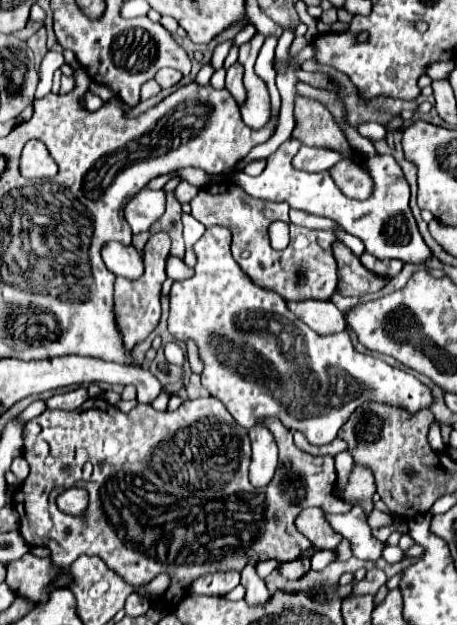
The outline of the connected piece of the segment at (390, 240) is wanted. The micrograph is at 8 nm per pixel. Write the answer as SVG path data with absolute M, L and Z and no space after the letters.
M287 139L273 155L267 157L267 167L263 169L261 175L249 177L245 173L233 173L231 181L235 181L253 197L277 202L287 201L293 209L335 221L341 229L359 237L365 243L365 251L369 251L377 259L401 259L405 263L425 263L425 259L431 257L431 251L425 245L409 209L409 183L397 161L393 159L393 155L373 155L365 159L363 169L373 179L373 193L367 199L359 201L345 197L343 191L333 183L329 171L309 173L295 169L291 161L295 153L301 149L301 145L303 143L299 139Z

